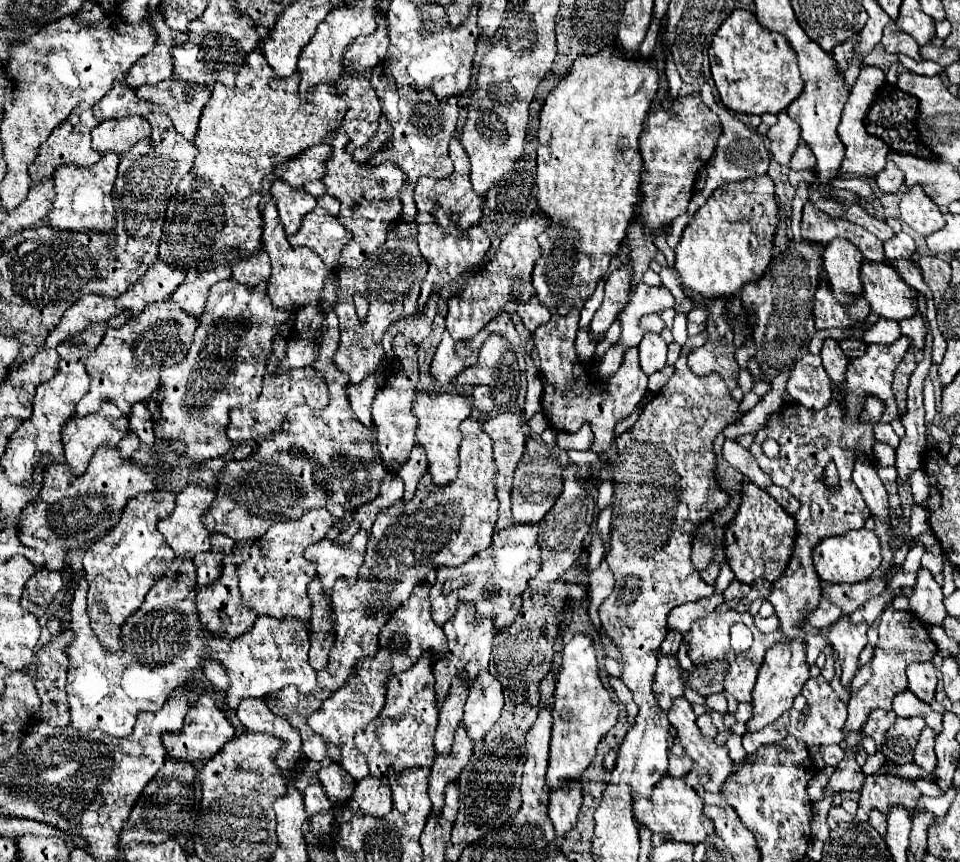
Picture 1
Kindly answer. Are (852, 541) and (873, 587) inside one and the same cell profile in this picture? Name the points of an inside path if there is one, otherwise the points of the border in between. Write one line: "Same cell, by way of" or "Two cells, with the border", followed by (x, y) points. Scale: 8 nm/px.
Two cells, with the border (823, 582), (829, 584), (833, 583), (834, 585), (851, 585), (864, 582), (866, 581), (866, 579), (874, 577), (874, 575), (876, 574)

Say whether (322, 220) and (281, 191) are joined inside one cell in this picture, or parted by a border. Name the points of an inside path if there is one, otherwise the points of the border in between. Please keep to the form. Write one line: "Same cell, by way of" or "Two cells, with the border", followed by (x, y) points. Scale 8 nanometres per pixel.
Two cells, with the border (287, 236), (295, 235), (298, 232), (298, 229), (300, 229), (302, 219), (308, 213), (310, 213), (310, 211), (313, 211), (318, 205)

